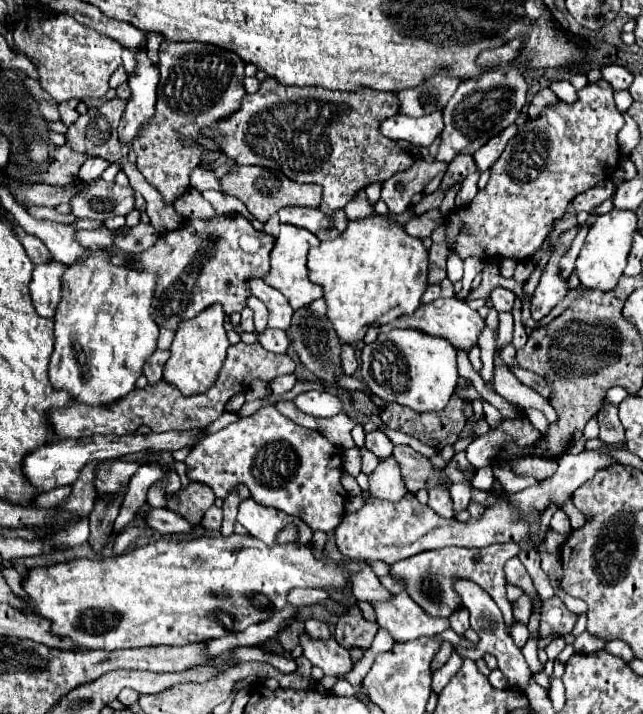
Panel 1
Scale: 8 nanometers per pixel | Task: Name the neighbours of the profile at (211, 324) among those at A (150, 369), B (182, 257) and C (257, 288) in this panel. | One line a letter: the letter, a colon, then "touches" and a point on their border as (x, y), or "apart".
A: touches (165, 363)
B: touches (201, 311)
C: apart

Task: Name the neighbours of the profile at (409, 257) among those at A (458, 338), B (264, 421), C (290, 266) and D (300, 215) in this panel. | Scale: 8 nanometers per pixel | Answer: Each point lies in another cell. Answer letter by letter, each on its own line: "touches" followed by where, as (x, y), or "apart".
A: touches (400, 316)
B: apart
C: touches (308, 271)
D: touches (338, 234)

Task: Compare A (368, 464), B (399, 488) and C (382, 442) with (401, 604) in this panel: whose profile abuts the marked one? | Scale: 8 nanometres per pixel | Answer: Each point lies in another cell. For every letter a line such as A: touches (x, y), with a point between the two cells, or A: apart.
A: apart
B: apart
C: apart

